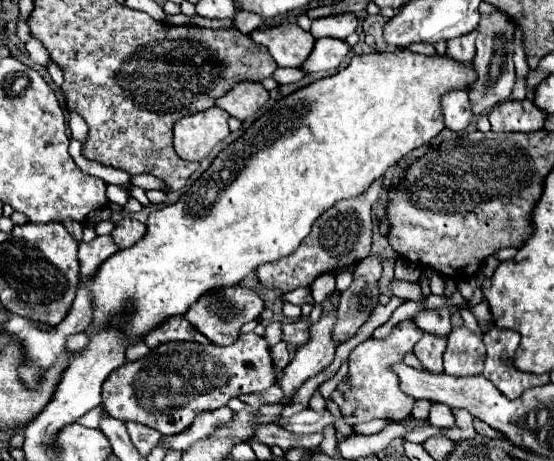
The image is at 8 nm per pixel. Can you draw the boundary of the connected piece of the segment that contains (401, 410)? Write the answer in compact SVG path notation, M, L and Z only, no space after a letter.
M401 321L389 337L377 341L367 339L359 343L349 355L349 373L337 385L333 393L333 401L341 409L345 423L355 425L371 419L407 419L413 409L413 397L405 397L397 385L397 375L389 369L393 361L403 361L403 355L413 351L415 343L423 337L423 333L413 325L413 321Z

